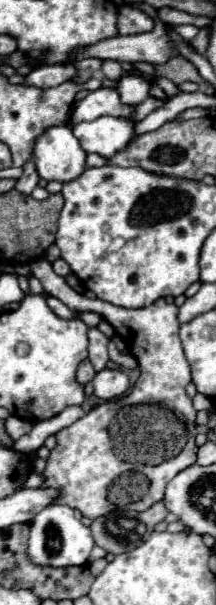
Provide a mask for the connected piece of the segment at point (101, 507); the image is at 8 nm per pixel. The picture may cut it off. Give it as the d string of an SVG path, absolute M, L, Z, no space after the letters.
M36 259L30 271L40 279L44 291L58 297L72 311L92 311L102 315L118 337L128 337L128 351L136 357L140 377L130 391L130 403L114 399L94 407L82 419L62 429L56 449L44 469L46 483L42 487L58 487L62 495L58 503L78 509L84 517L96 519L112 511L144 511L164 499L168 481L182 469L196 463L196 411L192 399L186 395L190 379L190 365L184 357L178 337L178 307L164 299L148 307L124 309L100 299L88 299L74 291L64 277L52 271L52 263Z

